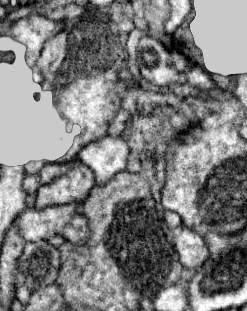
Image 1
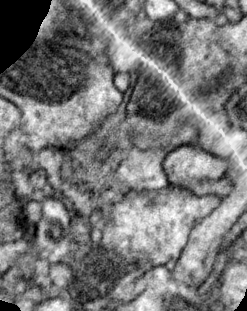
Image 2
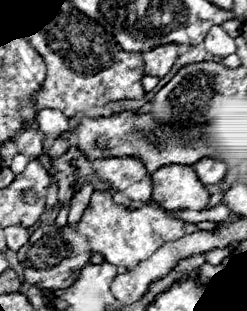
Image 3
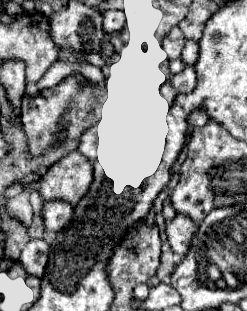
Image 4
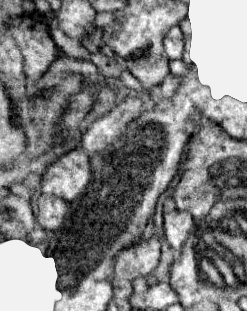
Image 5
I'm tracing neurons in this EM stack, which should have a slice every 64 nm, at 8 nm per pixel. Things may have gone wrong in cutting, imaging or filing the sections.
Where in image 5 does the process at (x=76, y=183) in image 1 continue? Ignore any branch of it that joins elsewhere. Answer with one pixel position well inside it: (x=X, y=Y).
(x=67, y=176)

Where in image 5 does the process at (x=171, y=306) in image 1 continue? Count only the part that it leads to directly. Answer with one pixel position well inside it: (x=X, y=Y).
(x=159, y=296)

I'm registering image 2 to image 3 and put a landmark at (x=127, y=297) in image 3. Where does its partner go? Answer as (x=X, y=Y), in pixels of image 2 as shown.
(x=188, y=289)

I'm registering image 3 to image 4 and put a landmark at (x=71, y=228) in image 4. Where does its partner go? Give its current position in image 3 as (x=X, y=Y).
(x=213, y=159)

